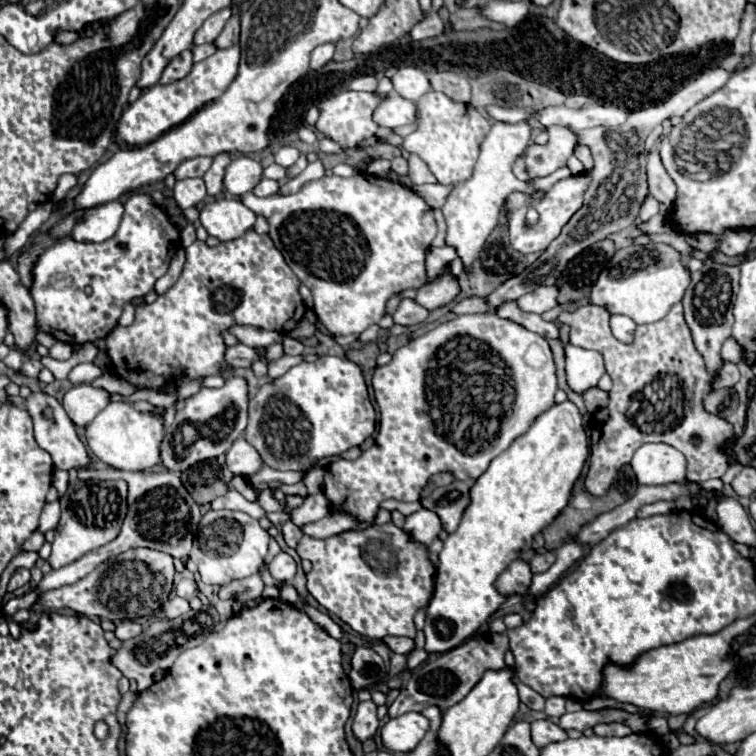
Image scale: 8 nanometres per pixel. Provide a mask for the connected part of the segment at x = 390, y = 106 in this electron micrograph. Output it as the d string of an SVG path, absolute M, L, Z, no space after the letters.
M397 92L391 94L373 114L375 122L379 126L387 128L397 128L405 124L413 124L417 120L417 106L405 98L401 98Z

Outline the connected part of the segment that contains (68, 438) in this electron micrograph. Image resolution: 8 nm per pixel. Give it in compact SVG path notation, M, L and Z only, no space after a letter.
M31 392L29 398L25 398L25 410L29 412L33 426L35 426L35 440L37 444L51 454L53 466L57 470L71 470L71 468L85 468L89 458L83 442L75 434L75 424L65 414L63 406L57 402L57 398L45 394L45 392Z

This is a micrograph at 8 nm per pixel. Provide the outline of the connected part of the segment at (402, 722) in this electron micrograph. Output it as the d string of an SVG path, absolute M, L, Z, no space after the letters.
M419 712L389 718L381 726L381 742L391 752L411 752L429 730L429 720Z

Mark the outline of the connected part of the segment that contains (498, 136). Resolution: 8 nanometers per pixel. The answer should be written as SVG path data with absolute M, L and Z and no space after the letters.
M521 120L517 124L495 122L481 144L481 156L475 164L473 176L453 186L453 190L449 192L447 202L443 206L443 216L447 222L447 244L457 250L465 268L469 268L469 264L477 258L487 236L497 226L503 200L513 190L527 190L527 192L535 190L535 186L529 186L527 182L521 182L513 176L513 164L527 150L529 140L531 140L531 126L527 120Z

